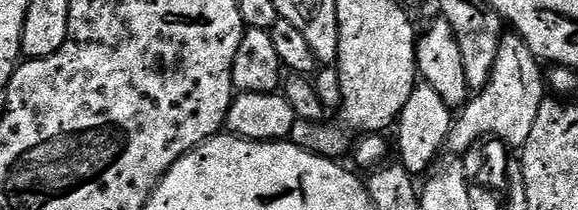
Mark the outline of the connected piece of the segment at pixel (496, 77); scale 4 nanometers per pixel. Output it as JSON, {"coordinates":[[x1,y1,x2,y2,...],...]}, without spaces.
{"coordinates":[[506,32,499,43,499,55,495,55,495,67,491,71,491,79,476,96,466,101,460,112,456,114,453,128,449,131,448,152,453,152,450,153,453,155,464,155,478,144,477,140,480,137,485,137,488,133,498,137,505,145,514,145,514,147,525,145,527,135,531,135,531,126,535,124,535,115,539,115,539,107,547,99,547,77,544,72,541,74,541,68,543,68,542,62,531,51,531,47,527,47,525,40,518,33]]}

